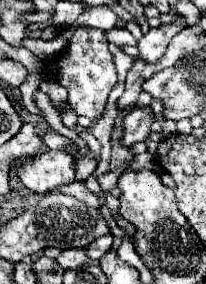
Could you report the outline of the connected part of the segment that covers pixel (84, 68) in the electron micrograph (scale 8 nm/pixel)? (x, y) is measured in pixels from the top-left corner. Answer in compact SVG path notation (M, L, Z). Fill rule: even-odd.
M76 28L76 32L68 38L64 50L56 58L52 58L52 64L54 64L52 78L68 90L68 104L72 106L72 110L78 116L98 120L104 112L110 90L116 86L116 80L118 80L104 30Z

